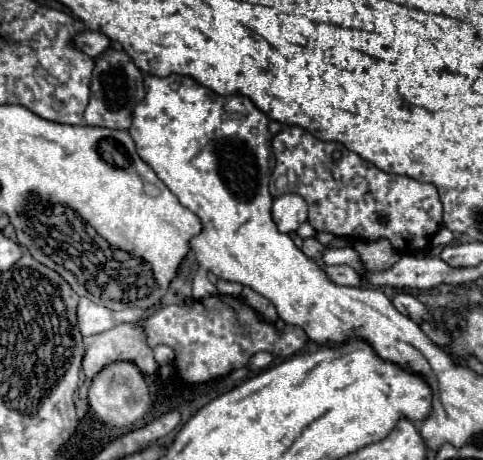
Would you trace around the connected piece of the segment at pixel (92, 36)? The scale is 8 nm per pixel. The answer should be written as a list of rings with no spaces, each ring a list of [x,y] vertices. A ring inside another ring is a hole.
[[[83,31],[73,41],[75,41],[77,49],[81,49],[83,53],[87,53],[93,59],[101,57],[101,53],[105,53],[105,49],[111,49],[109,37],[105,37],[103,33],[97,33],[97,31]]]

